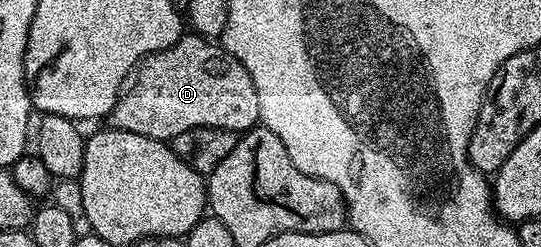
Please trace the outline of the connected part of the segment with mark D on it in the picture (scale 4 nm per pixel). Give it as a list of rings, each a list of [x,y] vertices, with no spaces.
[[[194,32],[184,33],[183,37],[175,41],[175,45],[165,48],[156,54],[148,54],[133,71],[133,77],[126,83],[125,89],[120,93],[117,104],[111,110],[109,115],[109,126],[112,130],[124,130],[125,132],[137,132],[137,136],[149,136],[156,138],[158,142],[167,142],[181,136],[183,132],[189,132],[199,128],[209,129],[229,129],[236,132],[246,132],[252,126],[259,122],[259,105],[257,104],[257,88],[253,88],[253,76],[249,76],[249,72],[245,68],[245,64],[241,64],[241,60],[237,60],[237,56],[233,56],[218,41],[205,38]]]

